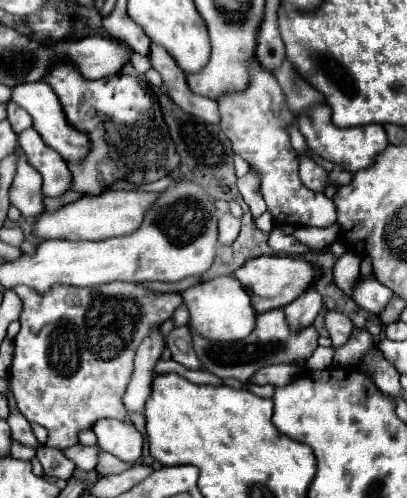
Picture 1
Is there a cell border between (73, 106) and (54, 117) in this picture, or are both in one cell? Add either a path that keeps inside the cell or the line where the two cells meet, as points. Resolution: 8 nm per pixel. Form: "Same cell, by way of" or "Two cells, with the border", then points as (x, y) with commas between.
Two cells, with the border (42, 80), (47, 82), (56, 93), (68, 122), (73, 127), (76, 127), (76, 130), (85, 132), (90, 137), (90, 143)

